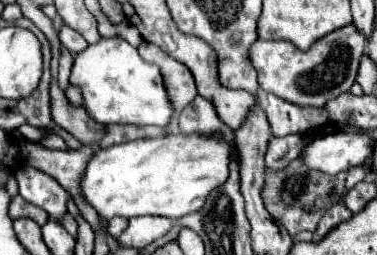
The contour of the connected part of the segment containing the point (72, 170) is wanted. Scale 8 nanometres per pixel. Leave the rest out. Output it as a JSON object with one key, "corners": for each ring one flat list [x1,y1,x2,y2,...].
{"corners":[[23,142,21,144,21,156,27,164,43,170,51,178,55,178,75,200,79,212,83,218,99,230,99,214,89,208,85,198,81,198,81,178,85,176,85,168,89,160,93,158,95,148,93,146,83,146,81,150,49,150,33,142]]}

